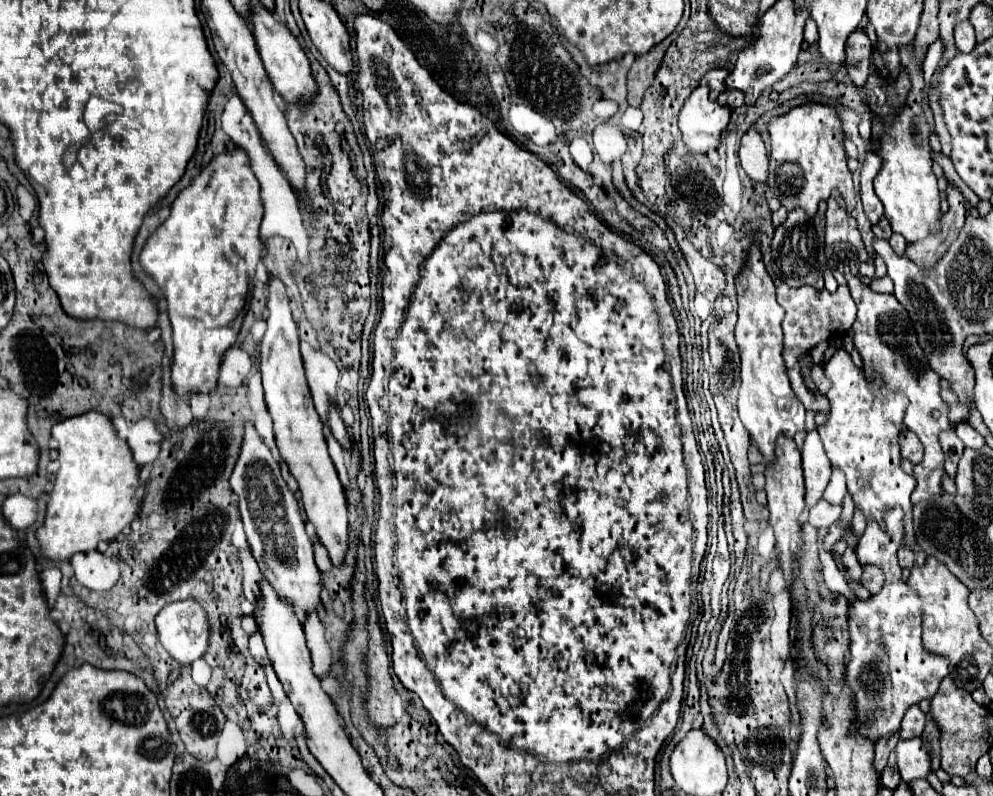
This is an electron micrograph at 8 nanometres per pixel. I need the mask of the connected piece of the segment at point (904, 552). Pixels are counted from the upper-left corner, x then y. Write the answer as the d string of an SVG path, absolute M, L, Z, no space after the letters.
M904 547L898 551L898 561L900 561L900 565L906 567L906 569L912 569L914 565L918 565L916 553L908 553L908 549L904 549Z

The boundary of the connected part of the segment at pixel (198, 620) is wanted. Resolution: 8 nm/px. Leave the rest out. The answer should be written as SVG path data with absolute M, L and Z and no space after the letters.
M194 599L168 605L156 615L160 645L178 663L200 659L208 647L206 613Z

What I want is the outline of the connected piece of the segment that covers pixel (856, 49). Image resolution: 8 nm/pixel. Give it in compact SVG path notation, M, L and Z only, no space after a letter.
M854 31L846 41L846 69L852 83L862 89L870 73L870 53L872 43L864 31Z

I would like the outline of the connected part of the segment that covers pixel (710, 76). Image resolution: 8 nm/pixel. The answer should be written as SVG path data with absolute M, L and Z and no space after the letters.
M712 69L704 75L708 87L710 87L710 99L714 101L722 91L724 91L724 79L728 77L726 69Z

